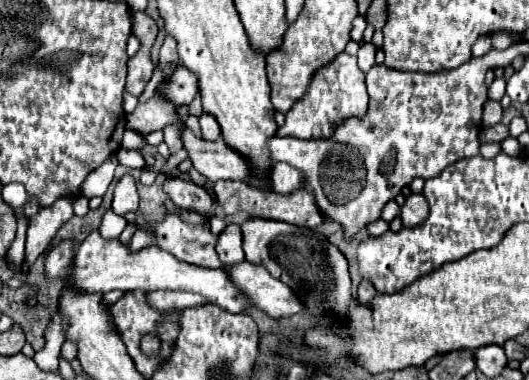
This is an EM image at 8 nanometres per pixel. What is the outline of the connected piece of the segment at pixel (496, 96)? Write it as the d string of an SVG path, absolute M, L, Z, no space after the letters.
M505 77L493 79L493 83L489 85L489 99L493 99L493 101L501 101L503 95L505 95L505 85L507 85Z

